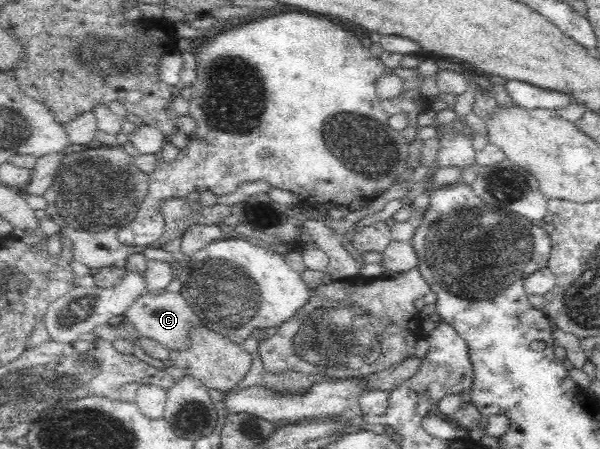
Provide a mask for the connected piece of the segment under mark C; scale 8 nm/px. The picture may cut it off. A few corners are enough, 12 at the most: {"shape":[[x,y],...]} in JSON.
{"shape":[[148,291],[125,316],[142,337],[190,348],[205,326],[181,291]]}

